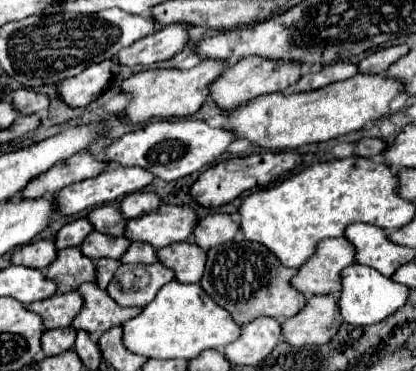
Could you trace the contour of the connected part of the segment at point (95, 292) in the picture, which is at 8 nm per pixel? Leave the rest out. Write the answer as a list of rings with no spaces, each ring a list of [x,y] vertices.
[[[86,283],[78,287],[78,293],[84,297],[84,309],[72,321],[74,329],[84,329],[88,333],[104,333],[114,325],[136,317],[142,309],[138,307],[120,307],[110,299],[106,289],[100,289],[98,283]]]

